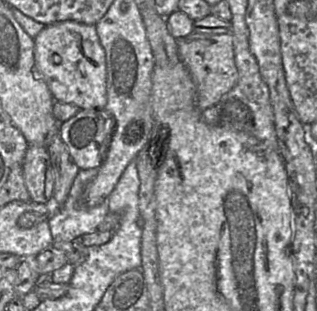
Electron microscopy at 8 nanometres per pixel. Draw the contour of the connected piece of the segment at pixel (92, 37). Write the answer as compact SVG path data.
M62 21L45 26L34 38L35 68L55 100L80 109L105 109L107 104L107 61L96 26Z

